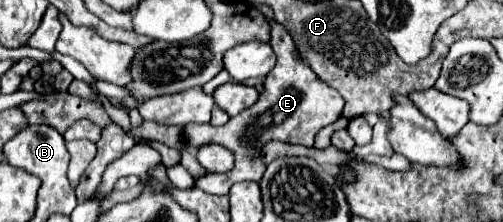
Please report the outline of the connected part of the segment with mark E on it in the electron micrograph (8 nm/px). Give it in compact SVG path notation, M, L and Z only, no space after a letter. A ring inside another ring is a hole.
M268 21L268 23L272 27L270 45L278 61L276 61L276 67L268 73L264 91L260 93L254 107L248 107L242 113L230 117L228 123L220 127L214 127L210 123L204 123L204 125L190 123L184 127L186 141L192 147L200 147L204 143L220 143L228 147L230 151L234 151L236 165L232 169L232 185L238 181L258 181L262 177L266 167L254 157L258 155L264 143L278 139L278 141L300 143L306 147L312 147L318 131L334 123L340 117L342 107L344 107L342 95L336 89L328 87L324 81L320 81L316 73L296 55L296 47L292 43L292 37L288 35L288 29L276 21Z

